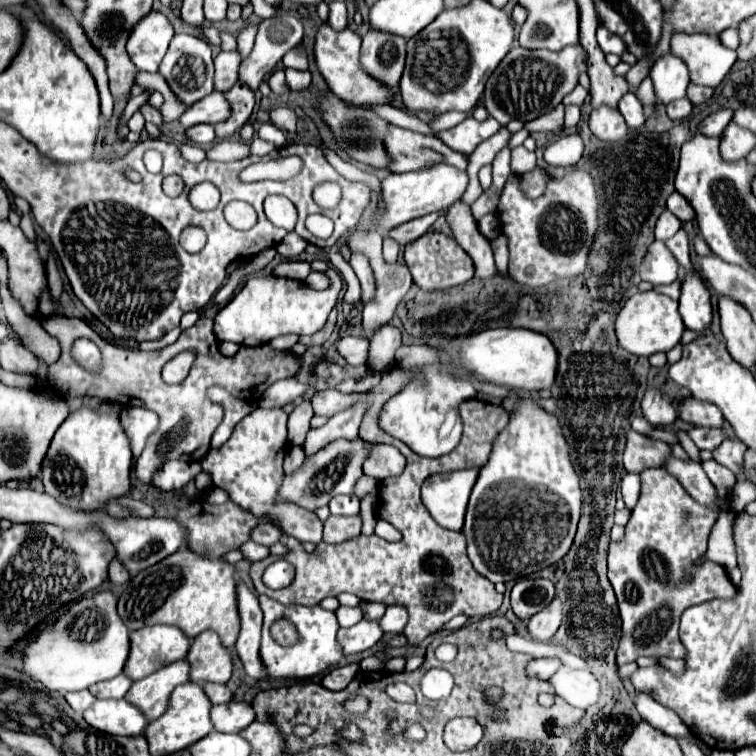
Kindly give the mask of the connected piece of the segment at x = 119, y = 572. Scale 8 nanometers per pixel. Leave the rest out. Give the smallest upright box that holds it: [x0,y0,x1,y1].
[108,559,128,585]

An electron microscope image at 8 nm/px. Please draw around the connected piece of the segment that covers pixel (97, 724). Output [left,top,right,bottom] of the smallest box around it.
[82,699,148,735]

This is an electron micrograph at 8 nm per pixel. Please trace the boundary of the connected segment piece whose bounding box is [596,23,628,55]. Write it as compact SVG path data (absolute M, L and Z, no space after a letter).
M602 23L598 25L596 35L598 35L598 43L600 43L600 47L602 47L602 51L604 51L604 53L622 55L622 53L626 53L626 51L628 51L628 49L626 49L626 45L624 45L624 41L622 41L618 35L610 33Z

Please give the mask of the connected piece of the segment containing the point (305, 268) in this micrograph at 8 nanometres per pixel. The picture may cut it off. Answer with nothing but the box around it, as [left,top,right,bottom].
[274,261,312,281]

